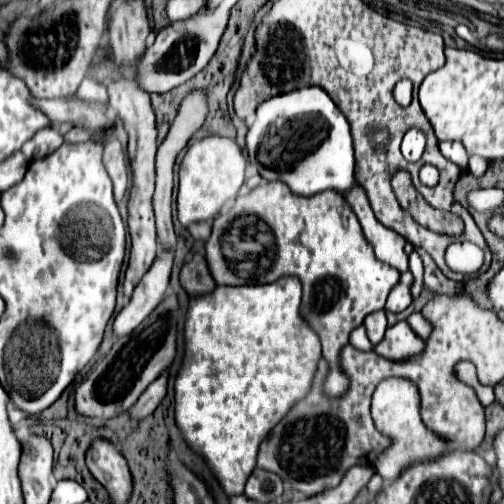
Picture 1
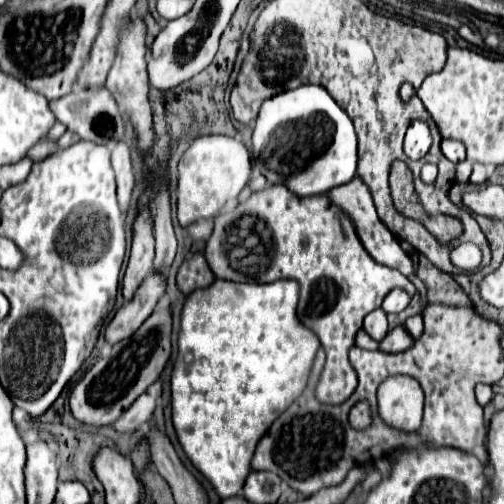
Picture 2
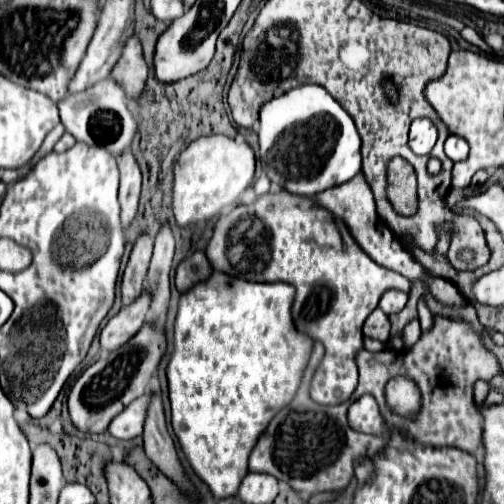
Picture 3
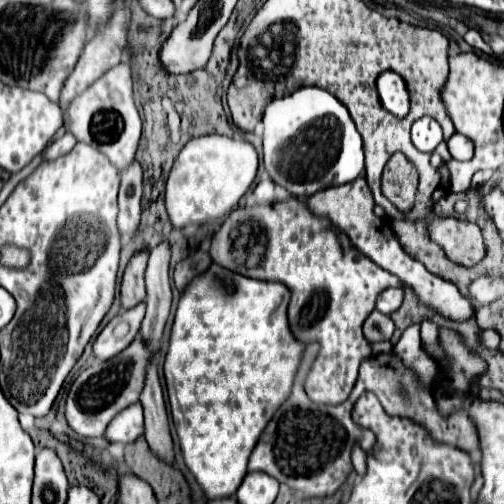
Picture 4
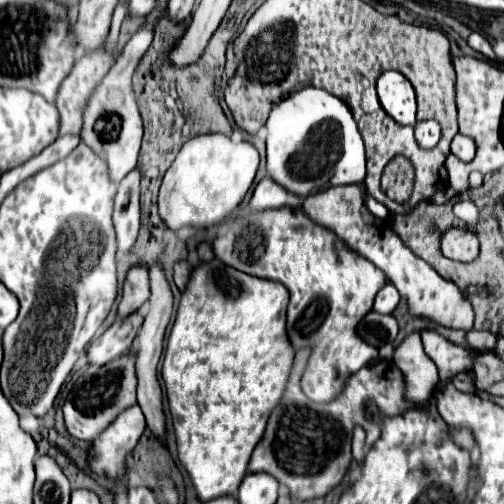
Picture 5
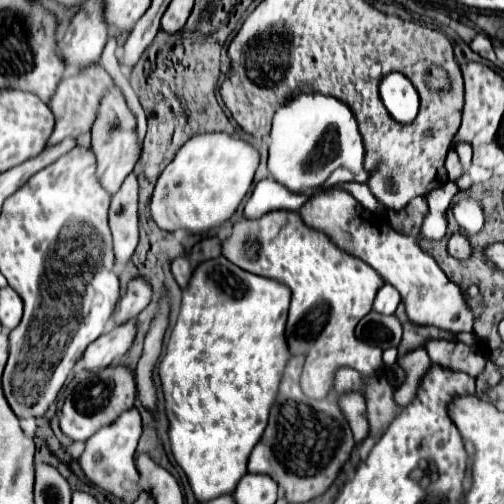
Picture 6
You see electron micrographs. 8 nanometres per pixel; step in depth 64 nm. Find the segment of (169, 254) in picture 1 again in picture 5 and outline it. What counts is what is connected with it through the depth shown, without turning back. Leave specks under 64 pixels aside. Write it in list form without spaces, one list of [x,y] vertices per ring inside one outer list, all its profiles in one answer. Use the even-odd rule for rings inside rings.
[[[132,312],[130,316],[116,320],[98,340],[94,338],[88,348],[90,364],[104,366],[106,362],[126,354],[138,334],[138,328],[142,326],[142,320],[144,316],[140,312]]]

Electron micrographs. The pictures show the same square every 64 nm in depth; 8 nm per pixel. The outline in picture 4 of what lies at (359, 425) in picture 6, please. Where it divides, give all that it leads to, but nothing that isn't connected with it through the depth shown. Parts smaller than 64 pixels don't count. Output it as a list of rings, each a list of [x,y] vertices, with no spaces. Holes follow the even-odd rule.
[[[358,446],[352,452],[352,464],[354,464],[354,470],[358,472],[358,476],[364,476],[364,472],[366,472],[366,454]]]

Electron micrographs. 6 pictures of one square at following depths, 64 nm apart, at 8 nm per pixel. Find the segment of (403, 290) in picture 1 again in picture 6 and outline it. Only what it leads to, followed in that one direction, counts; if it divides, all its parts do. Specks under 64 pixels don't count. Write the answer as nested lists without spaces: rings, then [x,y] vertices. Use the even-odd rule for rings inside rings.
[[[384,284],[378,294],[376,294],[376,300],[374,300],[374,310],[380,312],[380,314],[394,314],[394,310],[398,308],[400,304],[400,294],[394,286],[390,284]]]

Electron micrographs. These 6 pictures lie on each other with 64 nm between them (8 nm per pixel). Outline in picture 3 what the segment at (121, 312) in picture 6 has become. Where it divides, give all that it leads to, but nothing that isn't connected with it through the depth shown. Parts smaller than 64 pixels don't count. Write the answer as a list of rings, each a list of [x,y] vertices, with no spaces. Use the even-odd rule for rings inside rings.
[[[142,234],[130,254],[130,260],[126,264],[124,276],[122,276],[122,304],[130,304],[136,296],[140,296],[144,292],[144,278],[148,272],[148,264],[152,258],[152,244],[154,240],[146,234]]]

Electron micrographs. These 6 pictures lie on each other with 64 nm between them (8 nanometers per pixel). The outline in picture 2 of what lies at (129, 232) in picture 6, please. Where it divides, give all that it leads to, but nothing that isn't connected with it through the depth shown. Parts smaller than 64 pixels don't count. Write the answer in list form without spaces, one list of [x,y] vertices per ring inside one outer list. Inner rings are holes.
[[[120,142],[112,148],[112,168],[116,174],[116,194],[120,210],[126,212],[132,200],[132,188],[134,188],[134,168],[130,160],[130,148]]]

